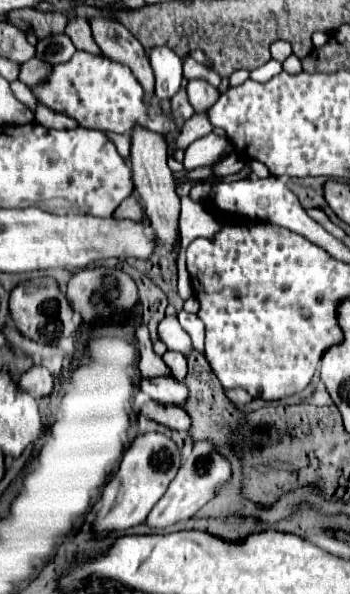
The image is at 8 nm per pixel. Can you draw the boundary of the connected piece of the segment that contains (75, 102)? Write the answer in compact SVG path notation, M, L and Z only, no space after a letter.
M76 51L70 61L54 65L50 75L42 83L30 87L30 91L34 93L38 103L56 113L72 117L78 127L98 129L104 133L132 133L132 129L140 125L144 129L160 133L164 139L170 133L180 133L180 127L170 115L162 113L162 107L156 99L152 99L150 103L144 101L144 89L132 75L132 71L126 65L104 55Z

